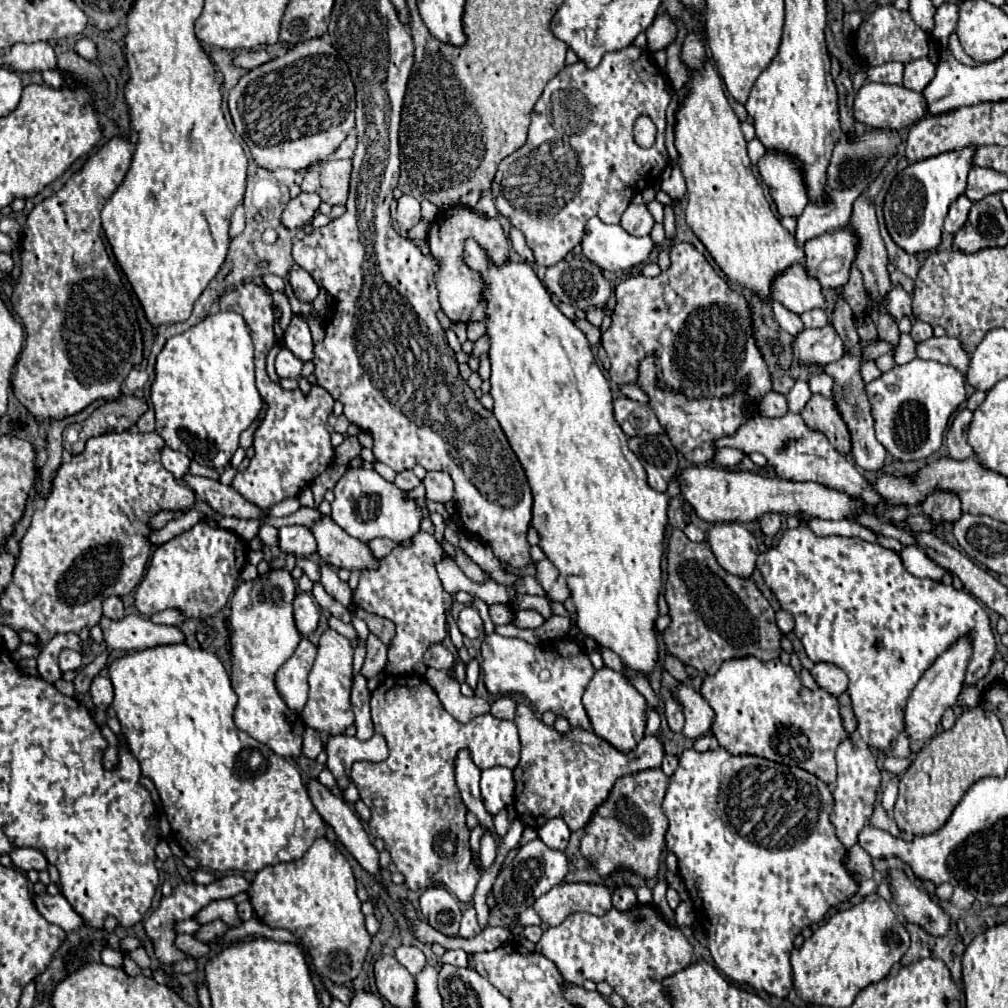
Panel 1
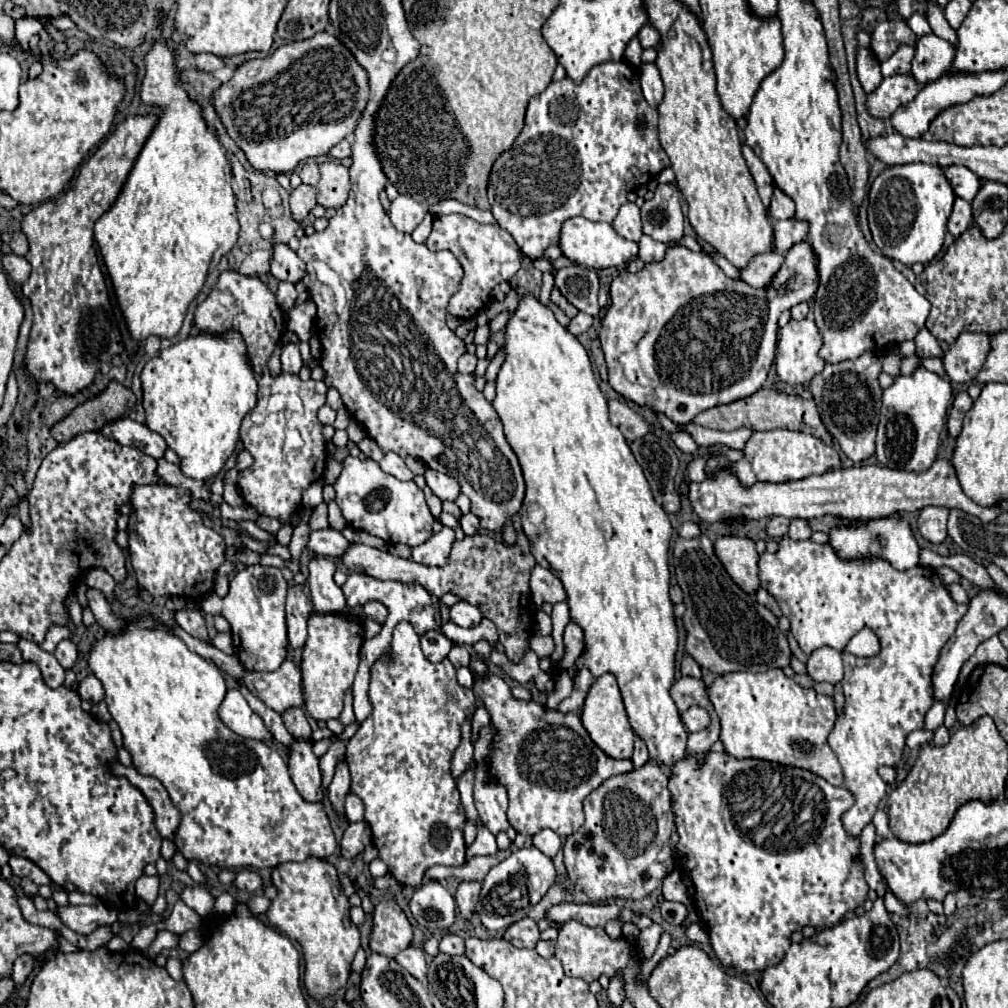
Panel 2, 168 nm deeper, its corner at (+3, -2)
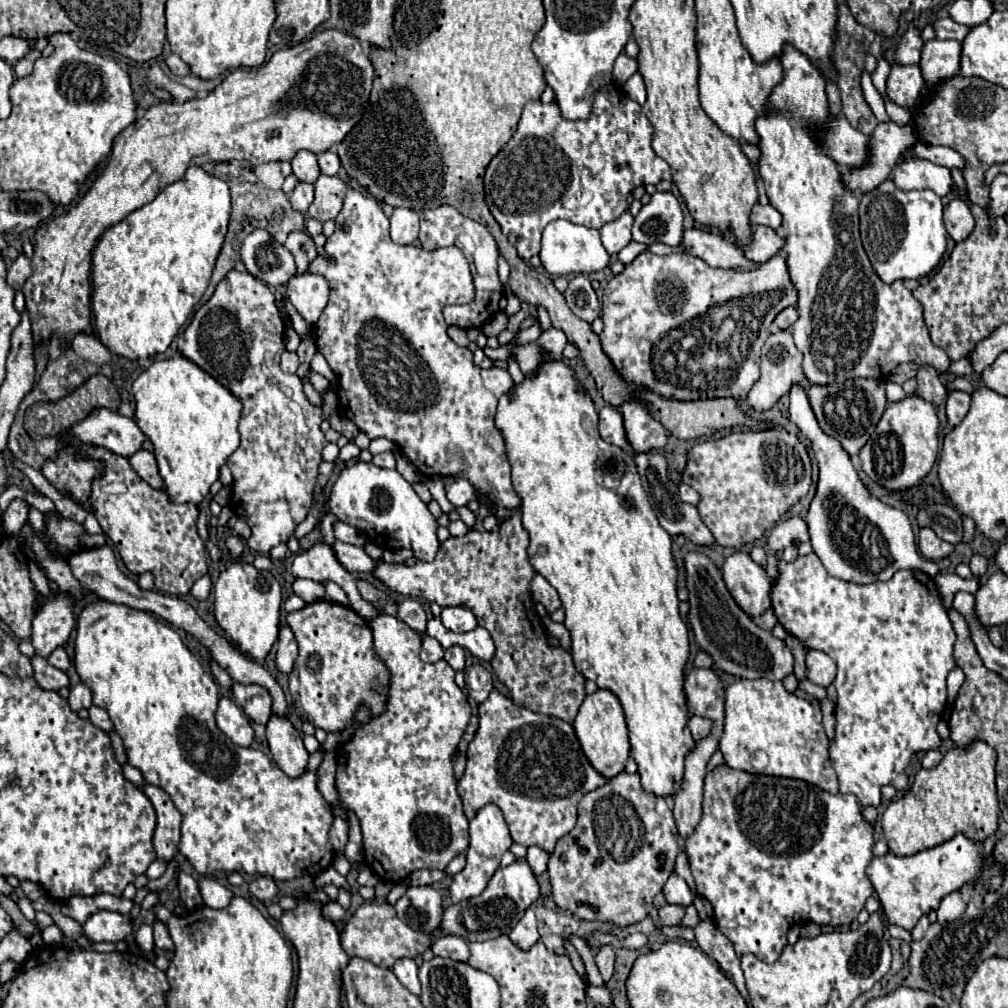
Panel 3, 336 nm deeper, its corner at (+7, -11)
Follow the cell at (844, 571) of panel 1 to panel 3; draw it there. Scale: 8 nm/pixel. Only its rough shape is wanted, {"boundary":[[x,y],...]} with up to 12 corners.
{"boundary":[[777,559],[785,631],[837,663],[839,791],[907,787],[955,667],[935,579]]}

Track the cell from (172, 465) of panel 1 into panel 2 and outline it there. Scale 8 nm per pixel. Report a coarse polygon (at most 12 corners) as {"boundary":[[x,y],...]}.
{"boundary":[[129,416],[99,432],[123,446],[163,458],[165,440]]}

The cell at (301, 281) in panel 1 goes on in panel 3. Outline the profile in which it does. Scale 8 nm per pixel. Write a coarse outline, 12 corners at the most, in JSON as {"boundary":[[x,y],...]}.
{"boundary":[[263,229],[243,241],[241,259],[271,287],[297,273],[293,255]]}

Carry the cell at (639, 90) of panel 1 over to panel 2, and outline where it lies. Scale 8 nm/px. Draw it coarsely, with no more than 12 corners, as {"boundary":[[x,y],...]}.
{"boundary":[[639,68],[529,100],[493,164],[497,224],[535,260],[613,222],[669,156]]}

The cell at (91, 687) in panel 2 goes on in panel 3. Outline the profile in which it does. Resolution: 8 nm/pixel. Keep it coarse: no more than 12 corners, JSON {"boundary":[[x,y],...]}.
{"boundary":[[85,683],[71,687],[69,705],[73,711],[93,705]]}

